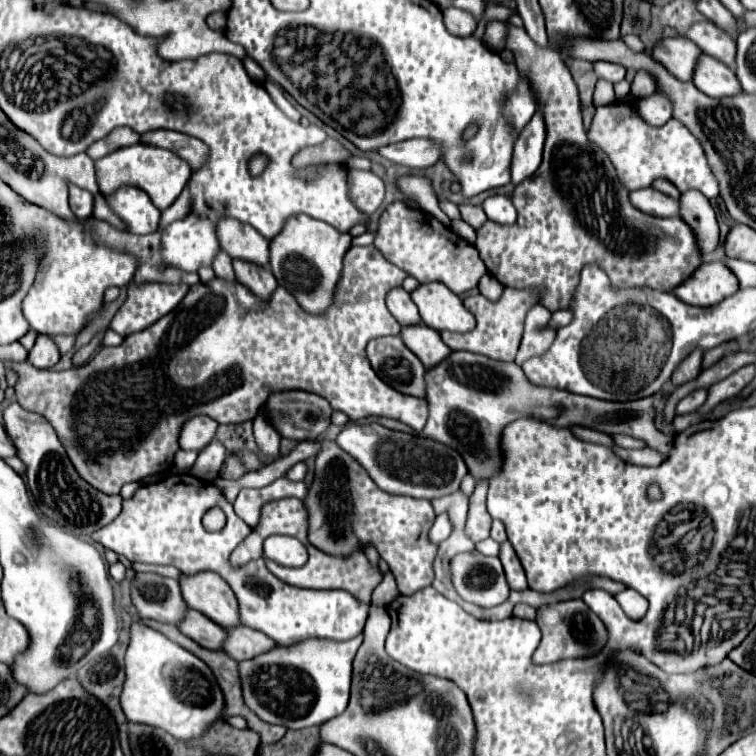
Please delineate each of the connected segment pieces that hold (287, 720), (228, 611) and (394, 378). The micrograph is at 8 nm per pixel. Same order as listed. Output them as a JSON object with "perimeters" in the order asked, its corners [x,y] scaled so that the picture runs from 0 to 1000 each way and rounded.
{"perimeters":[[[[478,841],[459,849],[406,844],[385,854],[364,854],[332,873],[316,876],[321,926],[348,955],[382,966],[422,960],[451,944],[462,929],[467,868]]],[[[263,757],[263,759],[239,759],[237,762],[239,788],[250,804],[263,807],[292,831],[306,831],[316,825],[313,794],[303,772],[295,770],[290,759]]],[[[528,444],[493,447],[485,455],[485,474],[509,508],[525,519],[562,526],[562,484]]]]}

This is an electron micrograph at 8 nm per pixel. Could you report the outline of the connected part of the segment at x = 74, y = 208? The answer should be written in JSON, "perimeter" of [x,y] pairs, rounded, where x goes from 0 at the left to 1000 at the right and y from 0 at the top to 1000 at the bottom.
{"perimeter":[[[94,246],[94,254],[91,254],[91,272],[94,272],[94,280],[102,286],[102,288],[118,288],[123,283],[123,259],[120,254],[115,251],[107,251],[102,246]]]}

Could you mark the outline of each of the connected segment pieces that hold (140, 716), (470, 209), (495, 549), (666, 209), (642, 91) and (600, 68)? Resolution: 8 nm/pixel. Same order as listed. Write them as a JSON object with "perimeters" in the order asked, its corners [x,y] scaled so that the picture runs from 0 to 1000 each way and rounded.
{"perimeters":[[[[187,823],[173,825],[160,915],[160,937],[171,955],[208,960],[231,976],[261,976],[276,958],[292,952],[295,934],[292,910],[269,873],[226,849],[213,836]]],[[[607,270],[607,280],[610,280],[610,288],[612,288],[618,296],[623,296],[626,302],[634,302],[634,299],[644,291],[644,286],[642,286],[642,280],[639,280],[636,272]]],[[[644,712],[644,714],[636,714],[631,720],[631,728],[636,733],[644,733],[644,735],[657,735],[660,733],[660,720],[652,712]]],[[[848,249],[840,254],[832,254],[832,265],[843,278],[853,283],[898,286],[898,267],[869,254],[866,249]]],[[[845,93],[840,98],[840,106],[835,111],[835,122],[843,127],[843,130],[853,130],[853,127],[861,127],[864,122],[869,119],[869,108],[861,98],[856,98],[853,93]]],[[[787,82],[787,95],[792,103],[800,103],[806,108],[819,108],[827,103],[827,90],[811,82]]]]}

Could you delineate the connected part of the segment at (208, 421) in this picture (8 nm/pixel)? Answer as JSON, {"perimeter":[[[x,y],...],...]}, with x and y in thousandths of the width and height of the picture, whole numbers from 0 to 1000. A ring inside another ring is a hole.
{"perimeter":[[[255,550],[250,553],[242,566],[239,566],[239,574],[237,574],[237,590],[242,595],[269,595],[269,590],[274,590],[284,571],[287,571],[287,558],[276,550]]]}

